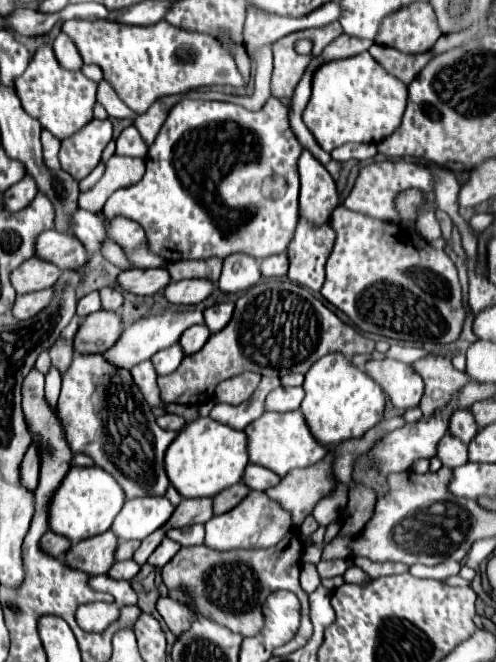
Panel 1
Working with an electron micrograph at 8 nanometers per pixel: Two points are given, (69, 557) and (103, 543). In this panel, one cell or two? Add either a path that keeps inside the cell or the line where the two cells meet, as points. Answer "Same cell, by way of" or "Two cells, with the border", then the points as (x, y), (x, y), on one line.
Same cell, by way of (86, 546)

